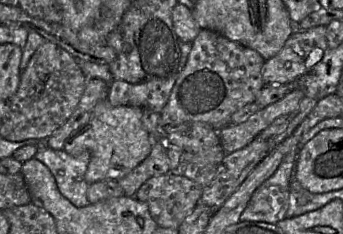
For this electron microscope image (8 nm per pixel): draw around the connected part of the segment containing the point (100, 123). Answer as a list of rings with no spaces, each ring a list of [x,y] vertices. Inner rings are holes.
[[[107,99],[99,102],[90,118],[65,143],[64,150],[76,156],[83,151],[91,154],[85,180],[87,183],[113,179],[119,180],[140,164],[151,152],[154,138],[142,124],[142,111],[136,106],[113,106]]]

